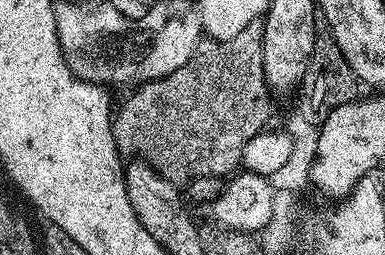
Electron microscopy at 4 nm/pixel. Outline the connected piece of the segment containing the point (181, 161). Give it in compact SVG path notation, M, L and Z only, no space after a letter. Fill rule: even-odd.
M255 22L248 25L231 40L203 38L199 42L203 48L195 48L181 70L136 87L120 108L118 105L111 122L115 147L120 153L128 152L128 157L147 161L176 186L185 186L202 176L223 178L226 172L238 169L245 144L268 127L267 119L271 116L273 93L265 82L260 25Z

